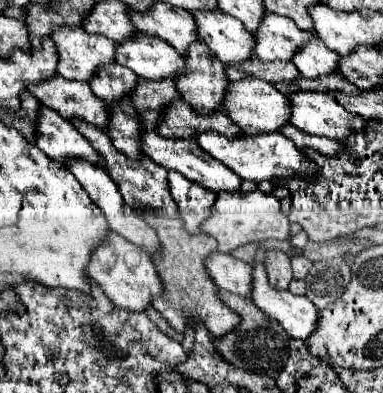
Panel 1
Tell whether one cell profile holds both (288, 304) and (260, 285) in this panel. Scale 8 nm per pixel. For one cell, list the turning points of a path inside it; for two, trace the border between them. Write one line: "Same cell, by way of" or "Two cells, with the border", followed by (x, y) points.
Same cell, by way of (270, 300)

